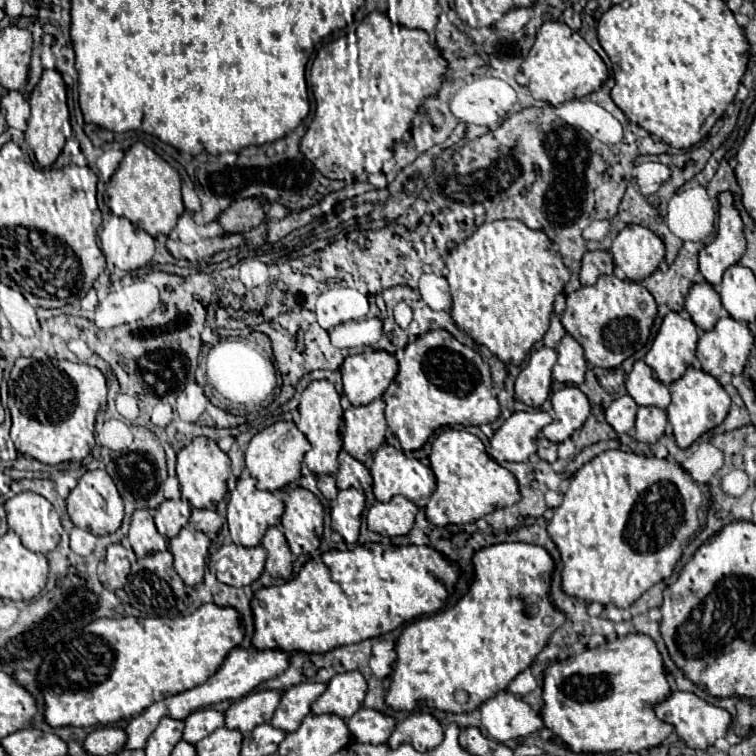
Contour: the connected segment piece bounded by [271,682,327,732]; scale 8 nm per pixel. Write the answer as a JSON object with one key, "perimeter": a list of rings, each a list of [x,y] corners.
{"perimeter":[[[303,682],[301,686],[291,686],[289,690],[283,692],[271,724],[285,732],[297,730],[303,718],[311,712],[311,704],[325,690],[327,690],[327,684],[321,684],[321,682]]]}

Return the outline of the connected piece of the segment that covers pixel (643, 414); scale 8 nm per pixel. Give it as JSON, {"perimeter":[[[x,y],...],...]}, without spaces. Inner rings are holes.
{"perimeter":[[[657,406],[639,408],[637,422],[635,422],[637,440],[653,444],[655,440],[659,440],[663,436],[665,428],[667,428],[667,412],[663,408],[657,408]]]}

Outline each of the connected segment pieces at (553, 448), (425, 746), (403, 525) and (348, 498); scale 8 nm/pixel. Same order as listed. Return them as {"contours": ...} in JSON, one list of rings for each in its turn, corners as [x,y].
{"contours":[[[[539,438],[539,456],[547,462],[555,462],[558,459],[558,445],[547,442],[545,438]]],[[[413,712],[407,720],[397,724],[387,742],[389,746],[409,742],[417,752],[429,752],[443,742],[443,724],[429,712]]],[[[395,496],[389,502],[375,502],[367,512],[369,530],[381,536],[403,536],[413,528],[417,506],[405,496]]],[[[357,488],[339,490],[339,496],[330,502],[330,508],[333,530],[337,530],[347,544],[357,542],[361,513],[365,508],[364,491]]]]}

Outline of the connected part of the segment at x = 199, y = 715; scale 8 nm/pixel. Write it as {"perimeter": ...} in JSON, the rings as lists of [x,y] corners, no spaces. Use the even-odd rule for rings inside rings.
{"perimeter":[[[205,708],[189,714],[185,718],[185,730],[183,730],[183,740],[197,744],[217,728],[225,724],[225,714],[215,710],[215,708]]]}

